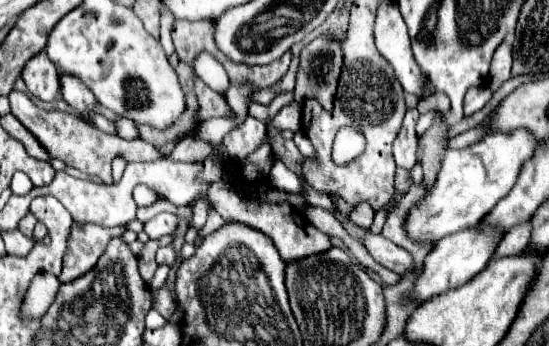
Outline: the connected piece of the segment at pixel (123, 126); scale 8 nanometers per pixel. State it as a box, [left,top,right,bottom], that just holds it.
[116,119,140,139]

